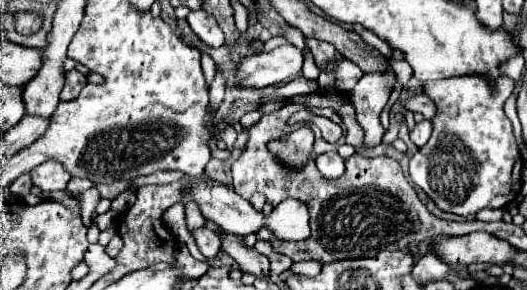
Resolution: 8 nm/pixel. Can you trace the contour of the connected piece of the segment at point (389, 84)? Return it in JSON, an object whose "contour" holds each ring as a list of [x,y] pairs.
{"contour":[[[388,61],[384,71],[364,73],[362,79],[356,83],[356,87],[350,91],[350,99],[354,99],[358,123],[362,123],[366,131],[364,145],[368,147],[374,147],[382,141],[384,127],[380,125],[378,115],[386,107],[394,83],[396,83],[396,73]]]}

